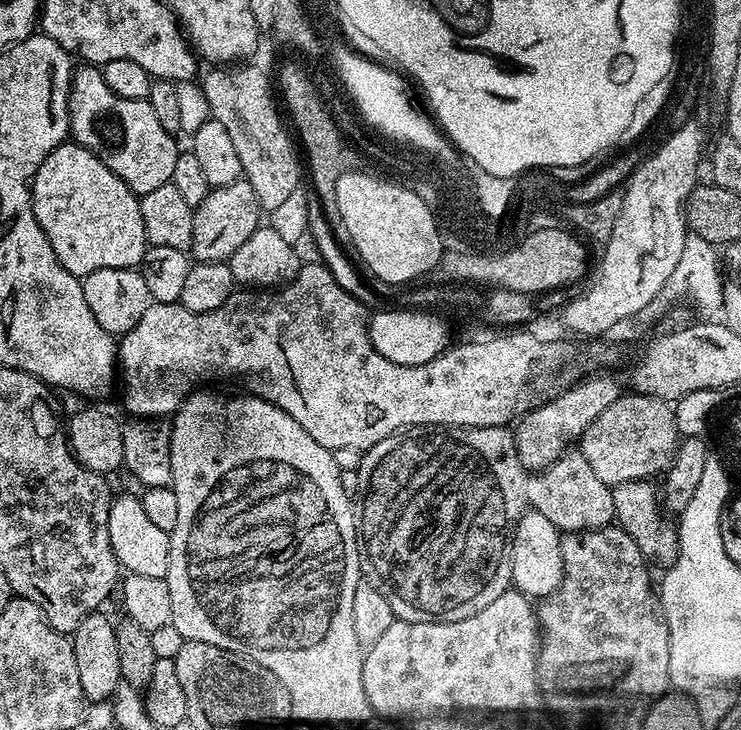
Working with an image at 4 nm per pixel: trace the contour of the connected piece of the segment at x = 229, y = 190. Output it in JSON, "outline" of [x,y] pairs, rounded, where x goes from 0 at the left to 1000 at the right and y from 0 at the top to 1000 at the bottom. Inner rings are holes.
{"outline":[[[325,244],[310,255],[285,259],[281,270],[259,292],[262,326],[258,349],[269,359],[306,359],[316,342],[321,342],[321,337],[327,337],[327,332],[332,332],[332,326],[337,326],[337,321],[352,311],[351,296],[354,297],[351,278],[333,247]]]}

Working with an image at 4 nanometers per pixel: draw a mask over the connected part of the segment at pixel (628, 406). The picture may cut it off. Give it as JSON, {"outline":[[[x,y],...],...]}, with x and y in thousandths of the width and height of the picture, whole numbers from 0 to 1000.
{"outline":[[[843,540],[829,551],[829,556],[818,556],[802,578],[789,589],[788,596],[780,604],[780,618],[796,633],[802,649],[812,655],[823,666],[833,666],[852,658],[874,658],[884,647],[900,648],[907,637],[907,629],[912,622],[912,610],[920,599],[911,584],[911,567],[908,555],[900,548],[889,548],[881,542],[865,542],[862,540]]]}

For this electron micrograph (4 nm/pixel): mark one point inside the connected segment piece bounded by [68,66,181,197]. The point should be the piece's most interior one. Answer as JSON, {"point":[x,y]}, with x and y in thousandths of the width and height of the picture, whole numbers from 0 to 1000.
{"point":[167,184]}

